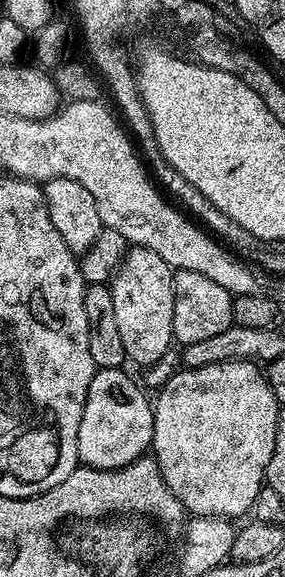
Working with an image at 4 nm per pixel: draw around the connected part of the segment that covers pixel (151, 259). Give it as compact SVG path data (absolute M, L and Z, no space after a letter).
M133 246L125 255L125 259L121 261L121 267L111 279L109 291L115 300L115 320L119 324L119 340L123 340L123 348L125 349L126 359L130 363L134 362L138 368L151 367L156 364L159 359L170 353L171 347L174 345L173 325L175 324L175 284L173 267L167 264L167 260L163 260L163 256L159 256L155 252L151 252L145 246Z

